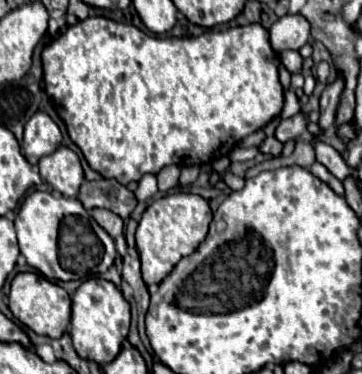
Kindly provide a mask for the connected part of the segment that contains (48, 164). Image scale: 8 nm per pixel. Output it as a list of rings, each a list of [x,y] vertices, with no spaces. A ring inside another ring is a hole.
[[[59,146],[53,154],[43,156],[43,160],[39,160],[39,172],[41,178],[63,196],[77,196],[85,178],[79,156],[65,146]]]

